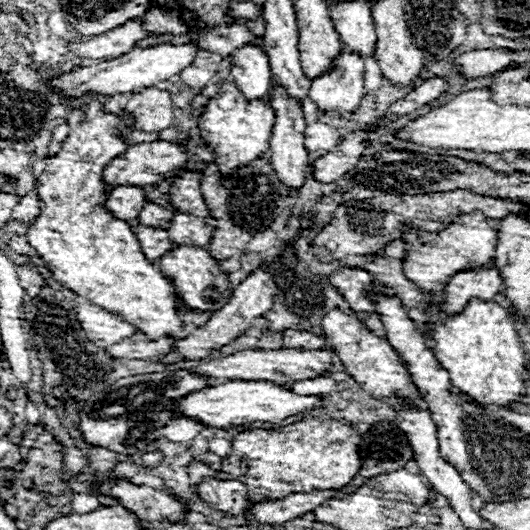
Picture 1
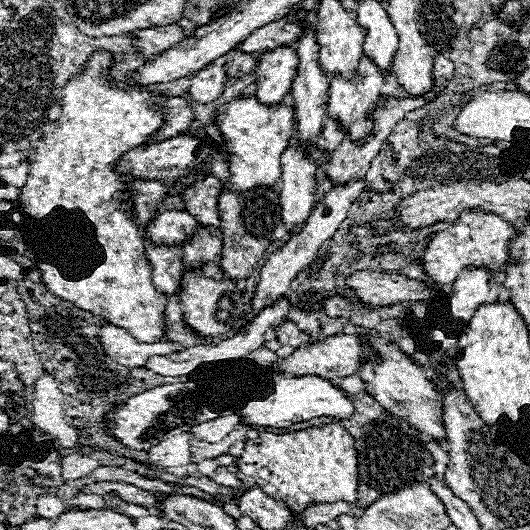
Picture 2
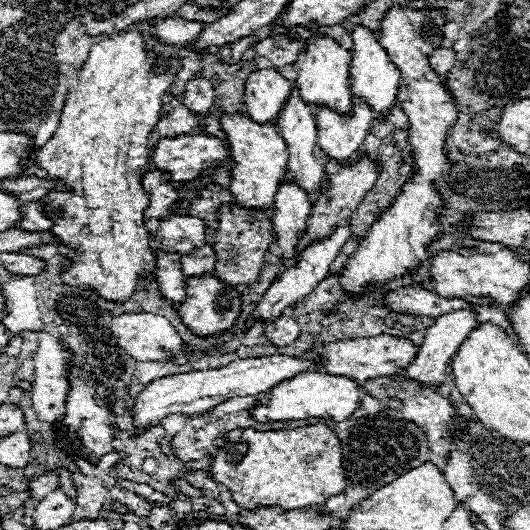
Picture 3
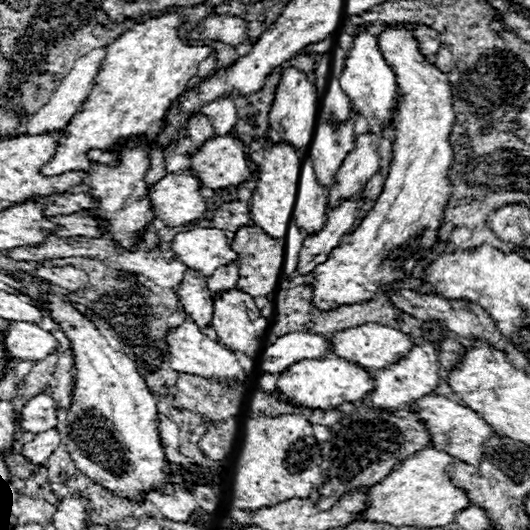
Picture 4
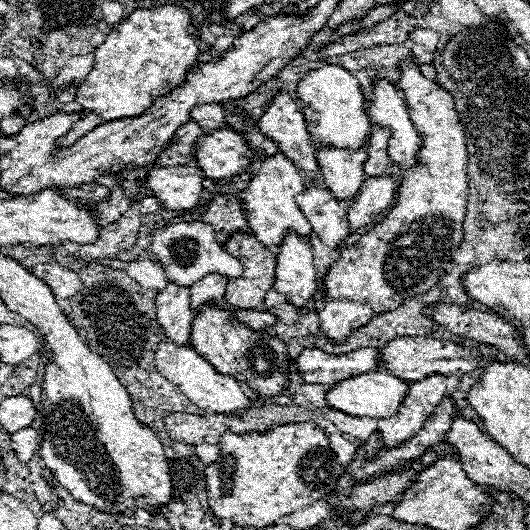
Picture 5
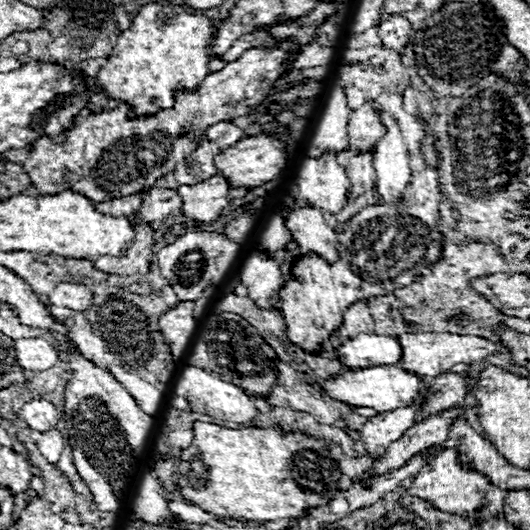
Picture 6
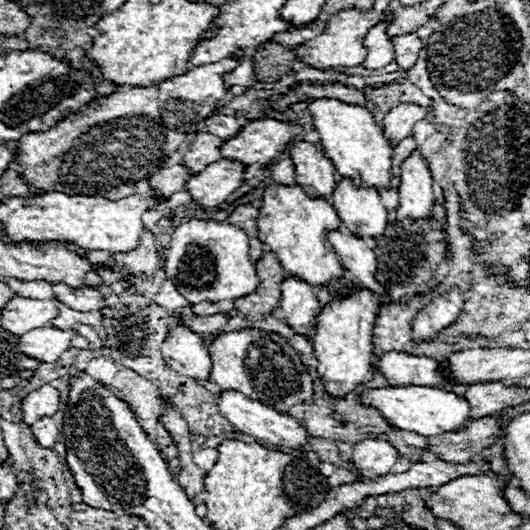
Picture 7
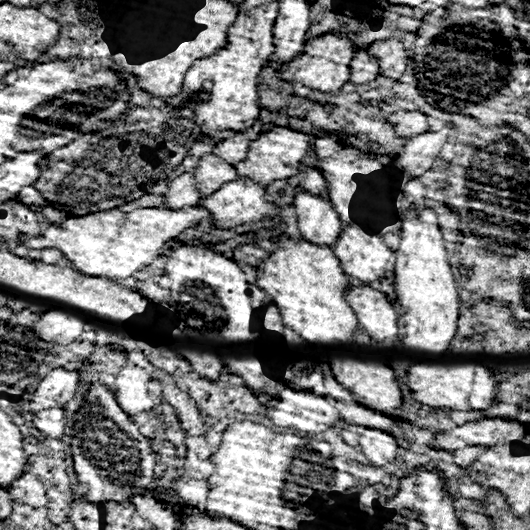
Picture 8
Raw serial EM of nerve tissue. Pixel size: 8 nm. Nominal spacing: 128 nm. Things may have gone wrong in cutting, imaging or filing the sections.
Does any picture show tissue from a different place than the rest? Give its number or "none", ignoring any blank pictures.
none

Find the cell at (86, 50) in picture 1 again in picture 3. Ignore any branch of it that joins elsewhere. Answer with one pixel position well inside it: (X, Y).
(174, 31)

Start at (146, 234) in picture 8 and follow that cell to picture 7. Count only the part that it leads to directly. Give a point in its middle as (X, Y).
(98, 225)

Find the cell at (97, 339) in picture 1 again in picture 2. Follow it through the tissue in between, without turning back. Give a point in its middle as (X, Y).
(120, 345)

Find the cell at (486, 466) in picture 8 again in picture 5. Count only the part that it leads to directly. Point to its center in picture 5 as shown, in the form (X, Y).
(445, 499)

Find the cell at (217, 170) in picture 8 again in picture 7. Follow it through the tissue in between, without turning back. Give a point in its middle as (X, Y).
(205, 149)

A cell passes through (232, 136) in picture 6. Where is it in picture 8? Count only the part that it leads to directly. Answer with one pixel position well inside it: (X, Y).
(234, 151)

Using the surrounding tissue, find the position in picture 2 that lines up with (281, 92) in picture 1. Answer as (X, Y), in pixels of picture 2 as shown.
(298, 80)

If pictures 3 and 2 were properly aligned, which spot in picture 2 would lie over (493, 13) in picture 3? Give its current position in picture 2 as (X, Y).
(490, 16)

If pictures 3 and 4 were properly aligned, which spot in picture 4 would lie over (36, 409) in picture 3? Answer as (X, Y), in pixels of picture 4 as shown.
(62, 409)

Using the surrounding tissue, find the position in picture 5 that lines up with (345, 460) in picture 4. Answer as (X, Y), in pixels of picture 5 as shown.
(361, 463)

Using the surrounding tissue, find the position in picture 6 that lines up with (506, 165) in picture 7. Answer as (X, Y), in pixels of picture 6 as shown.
(493, 169)

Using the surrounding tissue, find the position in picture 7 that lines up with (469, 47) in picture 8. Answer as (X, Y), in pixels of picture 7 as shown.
(476, 34)

